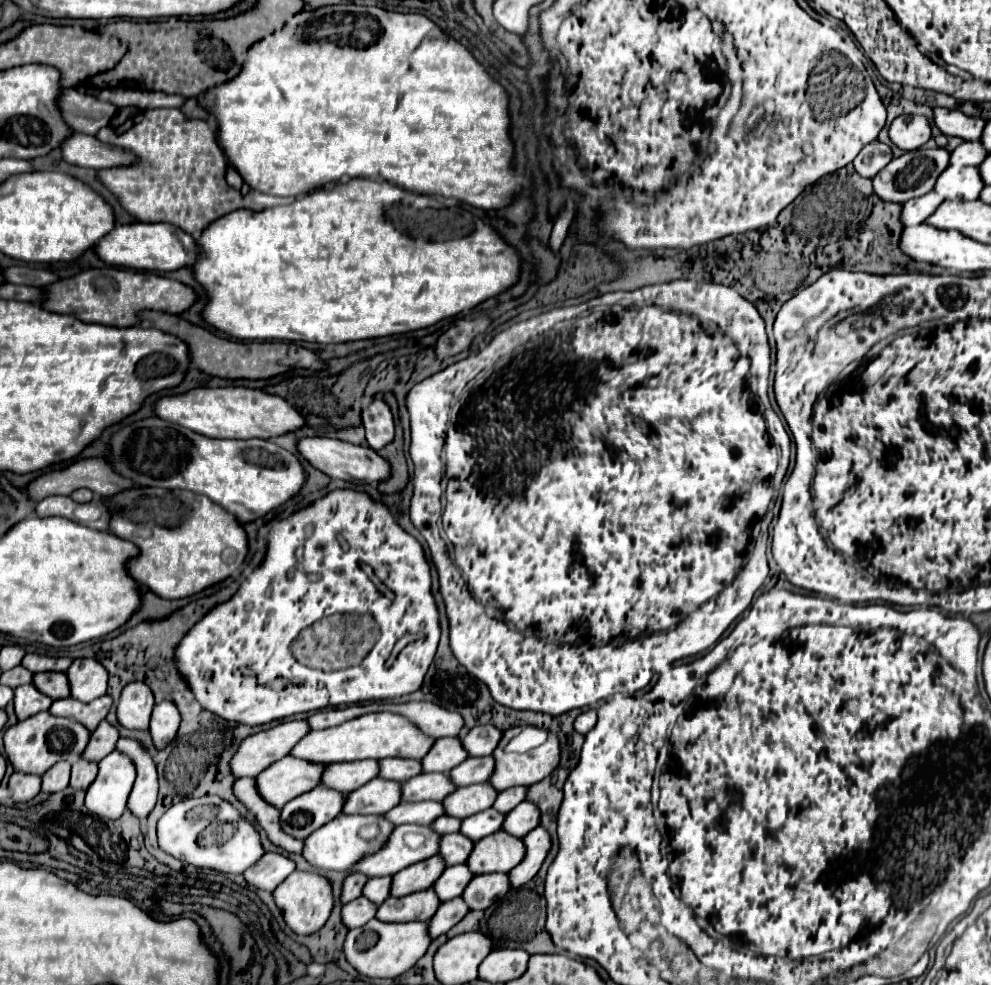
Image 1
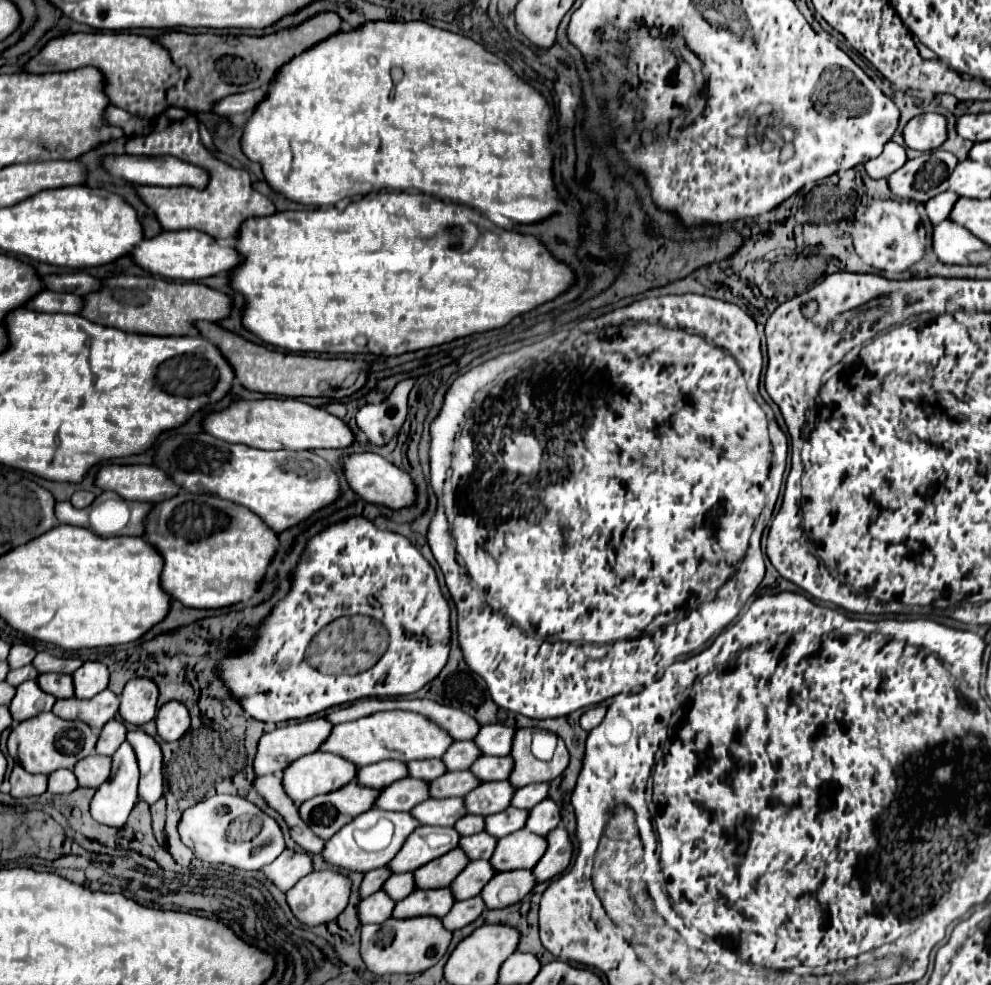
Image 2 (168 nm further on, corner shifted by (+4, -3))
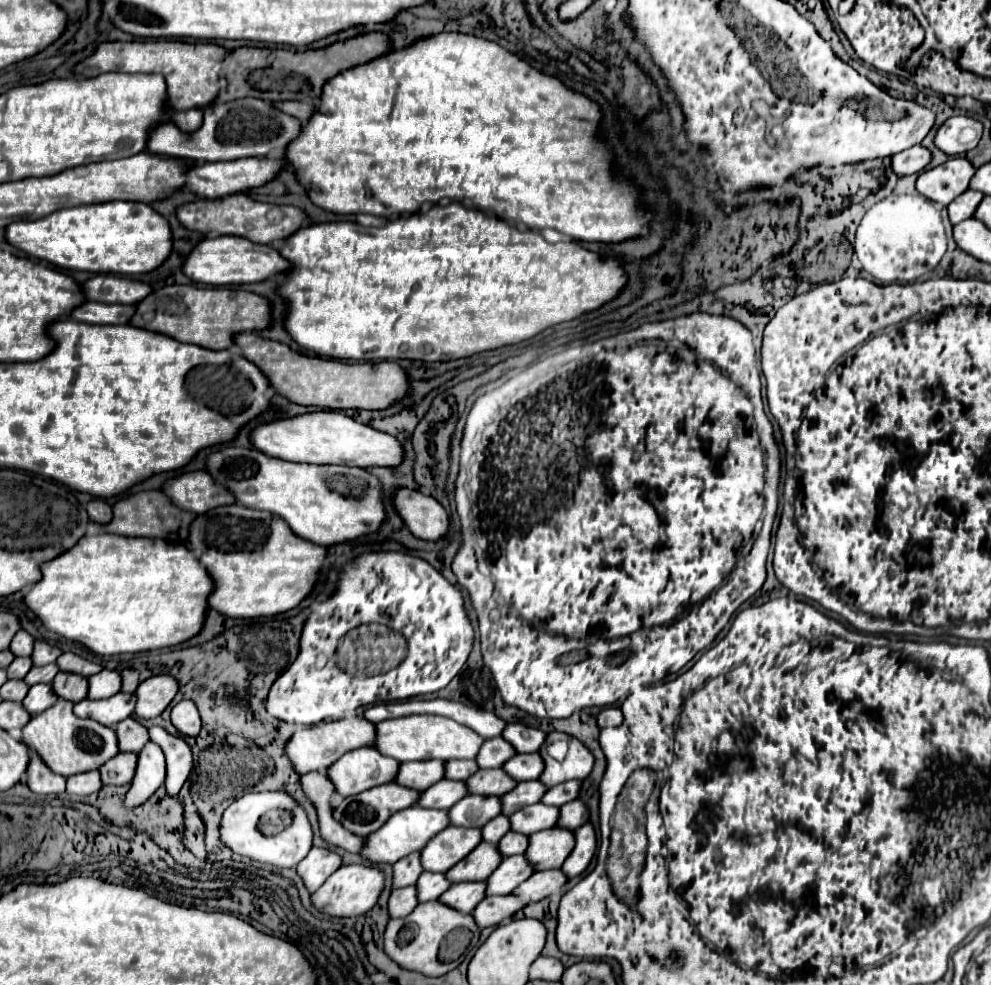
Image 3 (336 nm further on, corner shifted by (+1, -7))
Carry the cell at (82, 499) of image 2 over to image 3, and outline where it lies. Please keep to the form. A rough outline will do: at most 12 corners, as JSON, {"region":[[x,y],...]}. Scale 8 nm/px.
{"region":[[103,499],[89,501],[87,513],[95,523],[113,519],[111,505]]}

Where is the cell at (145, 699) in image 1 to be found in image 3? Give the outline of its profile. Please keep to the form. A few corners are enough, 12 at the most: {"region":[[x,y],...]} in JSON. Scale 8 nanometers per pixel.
{"region":[[171,675],[137,687],[135,715],[161,715],[179,691]]}

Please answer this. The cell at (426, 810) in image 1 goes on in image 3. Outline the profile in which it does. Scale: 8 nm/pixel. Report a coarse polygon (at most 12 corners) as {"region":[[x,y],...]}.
{"region":[[469,795],[449,809],[451,823],[483,827],[501,799]]}

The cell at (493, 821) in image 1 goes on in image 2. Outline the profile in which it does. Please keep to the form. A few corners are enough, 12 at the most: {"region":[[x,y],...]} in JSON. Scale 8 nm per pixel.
{"region":[[508,807],[488,815],[484,831],[500,839],[522,829],[528,811]]}

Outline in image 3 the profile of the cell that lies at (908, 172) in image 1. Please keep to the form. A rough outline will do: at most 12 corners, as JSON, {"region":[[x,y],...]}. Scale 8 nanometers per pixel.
{"region":[[953,157],[917,179],[917,191],[941,205],[969,189],[975,167]]}

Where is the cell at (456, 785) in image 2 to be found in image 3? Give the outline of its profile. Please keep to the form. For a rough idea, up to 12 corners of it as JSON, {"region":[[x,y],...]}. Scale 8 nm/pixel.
{"region":[[503,769],[477,771],[467,779],[469,791],[505,795],[517,781]]}

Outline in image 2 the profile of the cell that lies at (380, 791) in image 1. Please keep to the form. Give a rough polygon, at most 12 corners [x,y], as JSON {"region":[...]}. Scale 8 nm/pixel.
{"region":[[406,777],[380,789],[372,807],[410,811],[428,799],[428,781]]}

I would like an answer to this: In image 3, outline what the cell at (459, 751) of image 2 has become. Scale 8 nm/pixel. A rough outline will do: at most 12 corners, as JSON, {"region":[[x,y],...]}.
{"region":[[503,737],[487,739],[477,755],[481,769],[503,767],[517,751]]}

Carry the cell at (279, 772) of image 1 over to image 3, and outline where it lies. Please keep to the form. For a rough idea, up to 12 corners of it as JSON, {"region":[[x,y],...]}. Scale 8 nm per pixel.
{"region":[[373,747],[329,767],[341,797],[395,781],[399,761]]}

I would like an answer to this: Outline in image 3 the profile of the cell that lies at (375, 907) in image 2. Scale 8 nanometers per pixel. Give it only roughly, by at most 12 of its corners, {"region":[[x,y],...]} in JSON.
{"region":[[415,885],[395,889],[389,915],[405,917],[419,905]]}

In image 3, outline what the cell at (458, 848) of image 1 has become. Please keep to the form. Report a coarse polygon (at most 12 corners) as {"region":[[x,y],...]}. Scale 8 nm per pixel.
{"region":[[509,831],[499,841],[503,857],[527,851],[527,835]]}

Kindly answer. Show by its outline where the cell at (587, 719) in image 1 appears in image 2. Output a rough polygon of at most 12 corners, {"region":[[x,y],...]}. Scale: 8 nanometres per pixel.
{"region":[[592,707],[580,717],[580,727],[592,731],[600,725],[604,707]]}

